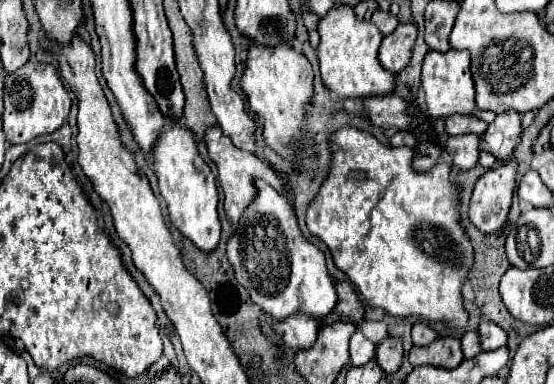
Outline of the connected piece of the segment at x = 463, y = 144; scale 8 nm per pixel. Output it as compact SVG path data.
M473 133L449 137L445 143L445 153L459 169L471 169L479 161L479 137Z

